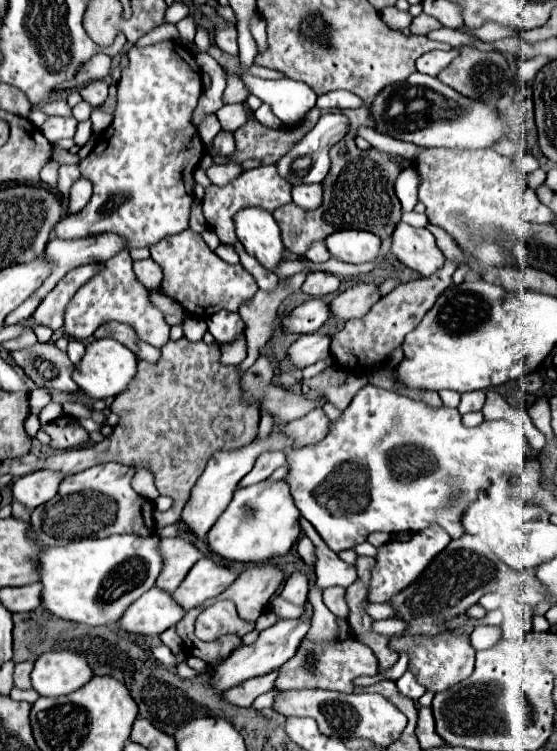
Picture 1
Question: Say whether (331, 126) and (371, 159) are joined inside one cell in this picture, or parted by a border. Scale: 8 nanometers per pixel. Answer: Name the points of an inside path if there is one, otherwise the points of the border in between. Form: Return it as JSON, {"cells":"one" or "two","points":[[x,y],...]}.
{"cells":"two","points":[[322,183],[326,181],[327,174],[331,169],[331,148],[337,142],[340,142],[350,130],[350,120],[344,112]]}

